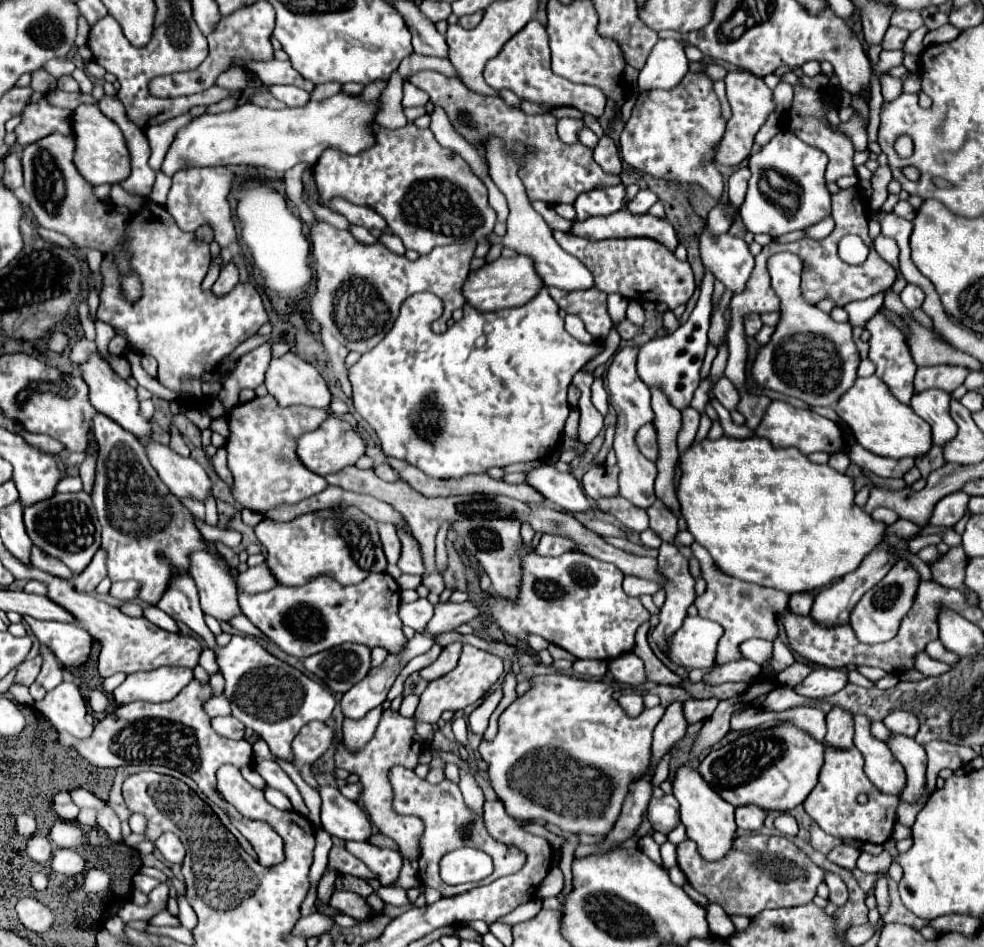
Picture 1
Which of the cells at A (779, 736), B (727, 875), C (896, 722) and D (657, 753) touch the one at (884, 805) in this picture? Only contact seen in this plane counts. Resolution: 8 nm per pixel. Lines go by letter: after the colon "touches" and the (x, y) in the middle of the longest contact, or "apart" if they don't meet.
A: touches (818, 775)
B: apart
C: apart
D: apart

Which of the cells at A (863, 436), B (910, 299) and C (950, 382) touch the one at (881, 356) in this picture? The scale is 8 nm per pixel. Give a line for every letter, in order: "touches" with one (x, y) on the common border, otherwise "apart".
A: touches (890, 390)
B: apart
C: touches (913, 380)

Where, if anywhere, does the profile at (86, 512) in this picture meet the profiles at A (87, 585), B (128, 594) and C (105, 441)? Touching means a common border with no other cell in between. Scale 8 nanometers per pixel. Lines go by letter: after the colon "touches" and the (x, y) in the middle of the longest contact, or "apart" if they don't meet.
A: touches (89, 563)
B: apart
C: touches (97, 518)

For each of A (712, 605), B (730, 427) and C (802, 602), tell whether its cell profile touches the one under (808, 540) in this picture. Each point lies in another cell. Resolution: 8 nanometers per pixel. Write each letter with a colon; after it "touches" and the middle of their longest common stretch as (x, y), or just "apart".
A: touches (737, 577)
B: touches (738, 437)
C: touches (802, 592)

